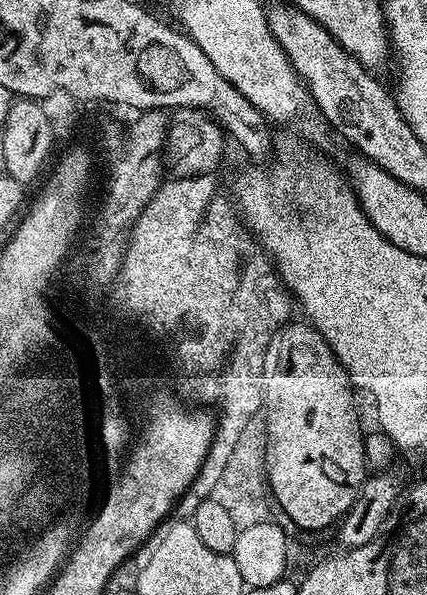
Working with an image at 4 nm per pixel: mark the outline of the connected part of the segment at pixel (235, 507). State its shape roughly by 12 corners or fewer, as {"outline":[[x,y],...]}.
{"outline":[[265,416],[248,419],[212,500],[236,527],[271,520]]}

